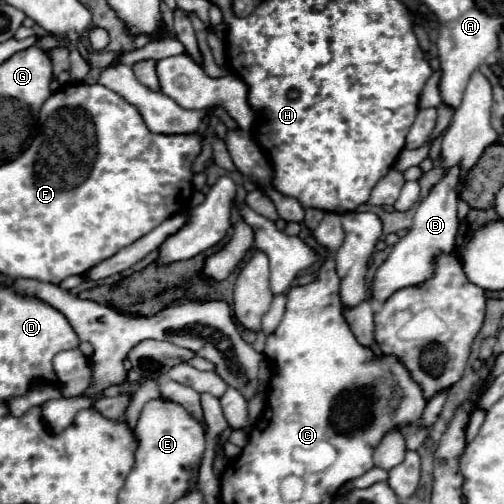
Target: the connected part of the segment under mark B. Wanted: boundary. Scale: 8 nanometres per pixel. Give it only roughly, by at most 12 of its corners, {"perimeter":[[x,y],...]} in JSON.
{"perimeter":[[450,168],[420,202],[414,226],[374,274],[382,304],[434,274],[458,234]]}

